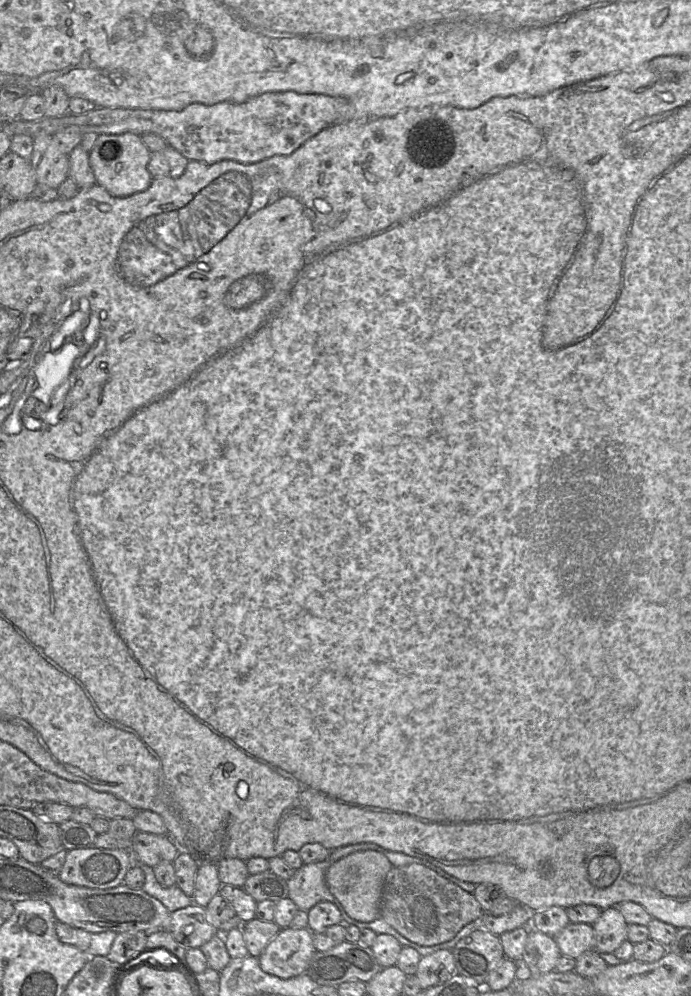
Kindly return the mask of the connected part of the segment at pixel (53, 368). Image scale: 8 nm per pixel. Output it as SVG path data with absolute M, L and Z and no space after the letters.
M69 344L41 355L33 367L32 373L36 379L34 389L30 394L32 398L39 396L41 405L36 412L40 414L40 420L43 423L54 425L58 422L58 416L55 418L50 400L54 391L69 376L77 359L77 347Z

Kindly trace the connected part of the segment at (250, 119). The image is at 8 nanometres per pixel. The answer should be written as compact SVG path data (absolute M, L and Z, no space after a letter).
M297 92L265 93L242 103L192 104L179 110L152 110L142 108L96 107L82 115L66 114L58 118L44 117L27 122L17 119L5 125L5 131L12 137L24 134L34 138L39 134L54 135L66 127L76 127L85 133L157 134L168 145L176 149L189 161L215 163L233 160L250 164L260 162L276 155L290 155L309 139L333 124L345 122L350 118L350 108L343 99L328 95L301 94Z

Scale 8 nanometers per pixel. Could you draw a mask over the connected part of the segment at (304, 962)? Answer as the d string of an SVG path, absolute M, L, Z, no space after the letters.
M284 928L258 957L261 969L281 979L304 974L316 949L309 929Z

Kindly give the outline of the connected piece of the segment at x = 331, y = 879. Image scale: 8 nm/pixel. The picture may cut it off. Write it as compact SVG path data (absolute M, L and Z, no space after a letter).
M358 851L333 863L325 873L325 882L329 891L352 919L369 923L380 917L383 887L392 866L387 857L380 852Z

